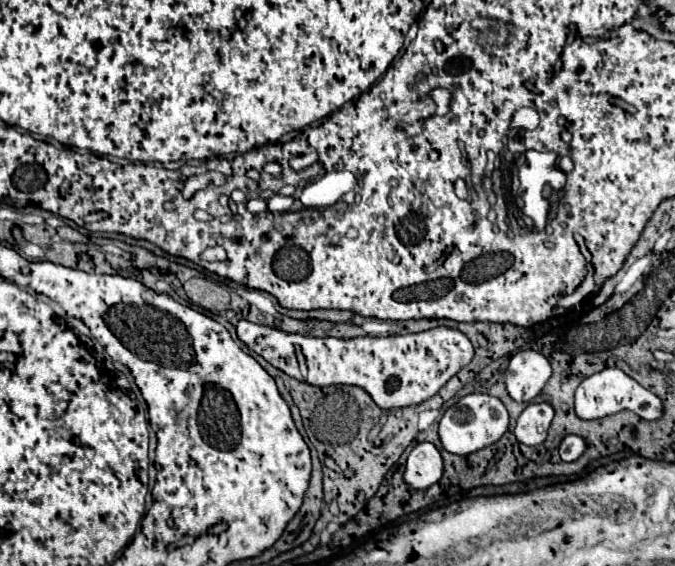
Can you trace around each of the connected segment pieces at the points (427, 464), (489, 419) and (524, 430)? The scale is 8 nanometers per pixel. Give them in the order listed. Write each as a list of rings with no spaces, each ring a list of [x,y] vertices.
[[[417,443],[409,457],[405,469],[405,483],[413,489],[427,489],[437,483],[443,475],[443,459],[433,443]]]
[[[471,393],[461,397],[455,405],[451,405],[445,411],[445,415],[439,421],[439,439],[445,451],[453,455],[469,455],[499,441],[507,431],[507,427],[509,427],[509,415],[505,405],[497,397],[485,393]]]
[[[531,403],[519,415],[515,425],[515,437],[525,445],[541,445],[547,437],[547,429],[553,421],[553,407],[549,403]]]

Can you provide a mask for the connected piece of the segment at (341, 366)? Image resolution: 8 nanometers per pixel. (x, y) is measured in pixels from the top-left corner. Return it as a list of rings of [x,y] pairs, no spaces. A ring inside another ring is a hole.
[[[251,321],[237,323],[237,337],[273,367],[281,369],[293,379],[309,385],[359,385],[381,409],[399,409],[419,405],[433,397],[453,375],[457,375],[471,359],[473,345],[457,329],[435,327],[411,335],[391,337],[305,337],[297,333],[283,333],[273,327]]]

